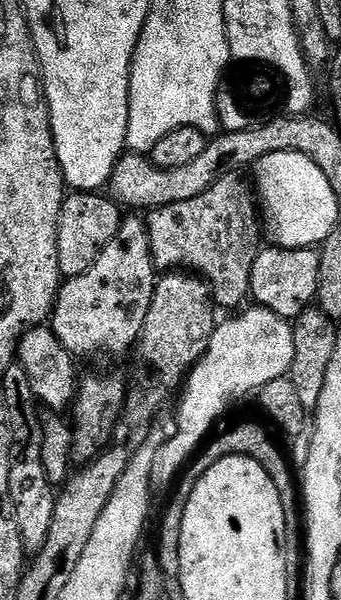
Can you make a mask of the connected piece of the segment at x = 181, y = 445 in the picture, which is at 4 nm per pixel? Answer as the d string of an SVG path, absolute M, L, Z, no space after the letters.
M260 306L252 307L246 312L238 311L233 314L238 316L233 316L222 324L220 321L214 327L201 361L193 365L184 381L185 393L182 394L181 405L177 408L177 429L170 440L168 437L162 443L157 451L157 461L153 463L154 485L172 485L178 479L179 473L214 431L213 423L236 400L243 399L248 392L256 393L267 386L267 382L275 382L275 378L288 376L293 368L295 342L292 323L271 310Z

